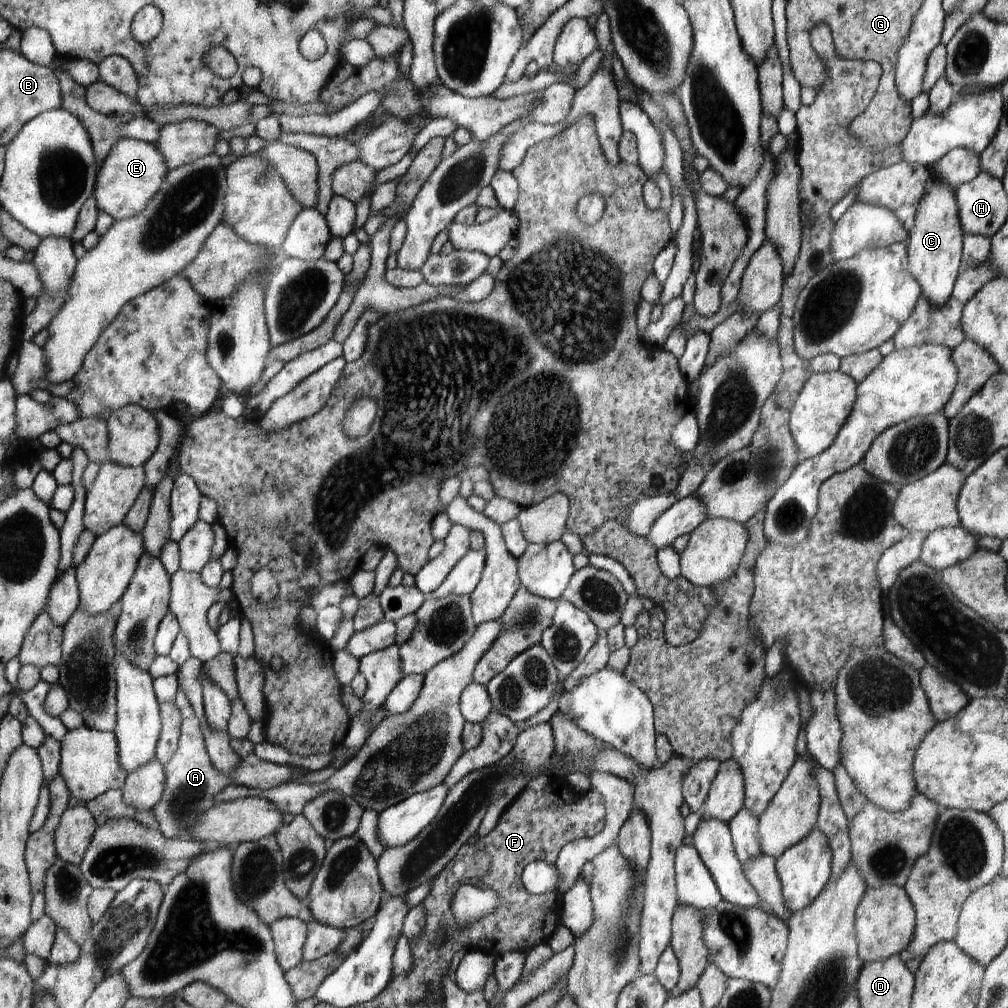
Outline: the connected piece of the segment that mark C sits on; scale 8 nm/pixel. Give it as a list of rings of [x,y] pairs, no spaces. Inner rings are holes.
[[[938,179],[937,184],[924,196],[919,210],[916,212],[914,226],[910,229],[911,240],[908,240],[907,262],[911,276],[922,290],[922,296],[934,307],[941,308],[947,304],[957,284],[958,274],[961,274],[960,258],[962,253],[961,222],[958,222],[958,202],[950,186]]]

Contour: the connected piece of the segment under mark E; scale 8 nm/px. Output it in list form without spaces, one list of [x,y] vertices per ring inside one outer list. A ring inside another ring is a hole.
[[[128,137],[121,139],[99,170],[94,195],[99,210],[109,213],[115,221],[140,215],[160,191],[169,172],[165,156],[156,144]]]

